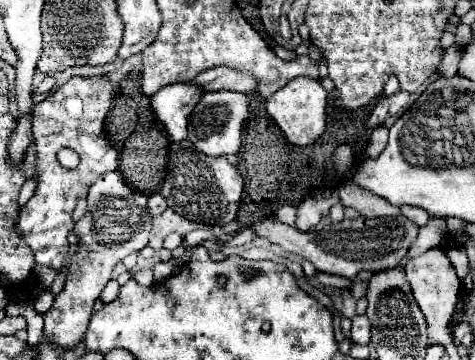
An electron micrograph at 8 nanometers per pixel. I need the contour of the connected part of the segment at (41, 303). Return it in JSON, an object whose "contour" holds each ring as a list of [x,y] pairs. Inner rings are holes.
{"contour":[[[43,291],[43,293],[37,295],[37,299],[35,299],[35,311],[43,315],[45,311],[51,309],[51,303],[53,303],[53,295],[51,295],[49,291]]]}

